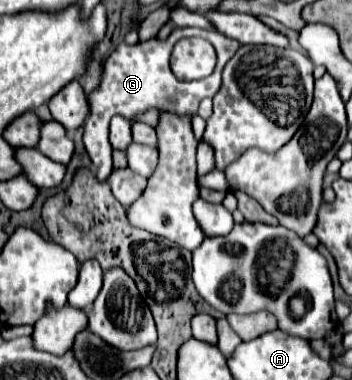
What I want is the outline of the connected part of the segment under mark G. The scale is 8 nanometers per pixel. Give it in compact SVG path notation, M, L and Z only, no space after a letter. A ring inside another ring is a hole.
M175 27L171 31L171 35L165 41L157 41L157 39L149 39L145 43L135 43L135 45L127 45L127 43L119 43L115 47L115 51L107 57L105 61L105 73L103 73L103 81L99 85L99 89L95 89L89 95L89 105L91 105L91 113L85 121L85 133L83 133L83 143L85 149L91 157L93 163L93 171L97 181L105 181L109 177L109 167L111 167L111 145L109 145L109 121L115 113L121 113L123 117L127 117L129 121L133 121L133 117L141 111L147 109L171 109L173 113L191 113L195 115L199 101L203 97L213 97L217 93L217 89L221 87L221 71L225 67L225 63L229 61L229 57L233 57L233 53L239 49L239 41L229 39L217 31L207 31L207 29L199 29L199 27ZM183 37L203 37L207 39L215 51L217 51L217 65L213 69L213 73L205 79L197 79L197 81L179 81L171 69L169 69L169 57L173 51L173 45L183 39Z

